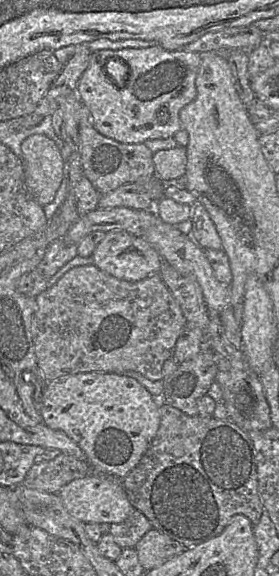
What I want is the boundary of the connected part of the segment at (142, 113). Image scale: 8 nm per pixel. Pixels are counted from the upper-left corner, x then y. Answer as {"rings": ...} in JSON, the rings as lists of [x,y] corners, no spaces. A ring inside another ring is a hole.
{"rings":[[[155,44],[148,48],[123,48],[118,50],[97,50],[91,52],[88,66],[81,76],[76,94],[91,115],[94,128],[102,135],[121,143],[139,144],[149,139],[173,137],[181,126],[180,111],[197,96],[196,76],[201,63],[201,54],[185,49],[166,50]],[[111,58],[118,58],[128,66],[125,81],[117,84],[105,71],[105,64]]]}

